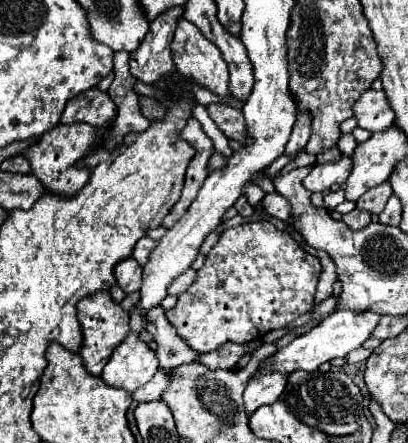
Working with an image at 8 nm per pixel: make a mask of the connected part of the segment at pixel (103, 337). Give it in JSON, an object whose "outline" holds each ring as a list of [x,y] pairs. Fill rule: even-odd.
{"outline":[[[97,291],[89,297],[83,297],[77,303],[77,319],[83,329],[83,345],[81,345],[81,357],[85,361],[85,367],[93,375],[101,375],[105,363],[109,361],[111,353],[119,343],[123,343],[129,335],[129,311],[125,311],[119,303],[113,301],[109,291]]]}

